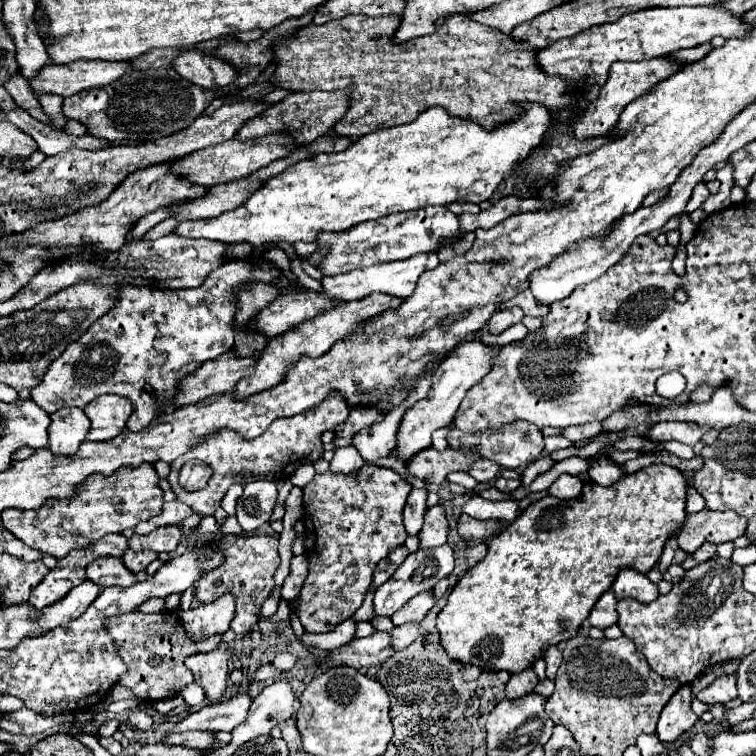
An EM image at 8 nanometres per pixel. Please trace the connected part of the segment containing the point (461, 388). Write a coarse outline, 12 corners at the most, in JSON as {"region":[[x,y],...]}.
{"region":[[461,342],[403,414],[389,458],[411,460],[453,422],[495,346]]}

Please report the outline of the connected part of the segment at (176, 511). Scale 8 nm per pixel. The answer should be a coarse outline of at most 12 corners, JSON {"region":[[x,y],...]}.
{"region":[[165,502],[163,512],[135,526],[137,534],[167,524],[179,524],[191,516],[191,508],[179,502]]}

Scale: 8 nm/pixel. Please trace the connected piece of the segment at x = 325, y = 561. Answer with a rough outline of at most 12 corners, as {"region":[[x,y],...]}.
{"region":[[365,464],[303,488],[297,616],[331,632],[407,538],[411,484]]}

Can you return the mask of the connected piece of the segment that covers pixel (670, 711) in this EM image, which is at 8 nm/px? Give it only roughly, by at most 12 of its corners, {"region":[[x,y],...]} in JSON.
{"region":[[681,686],[667,702],[657,738],[673,742],[697,722],[691,686]]}

